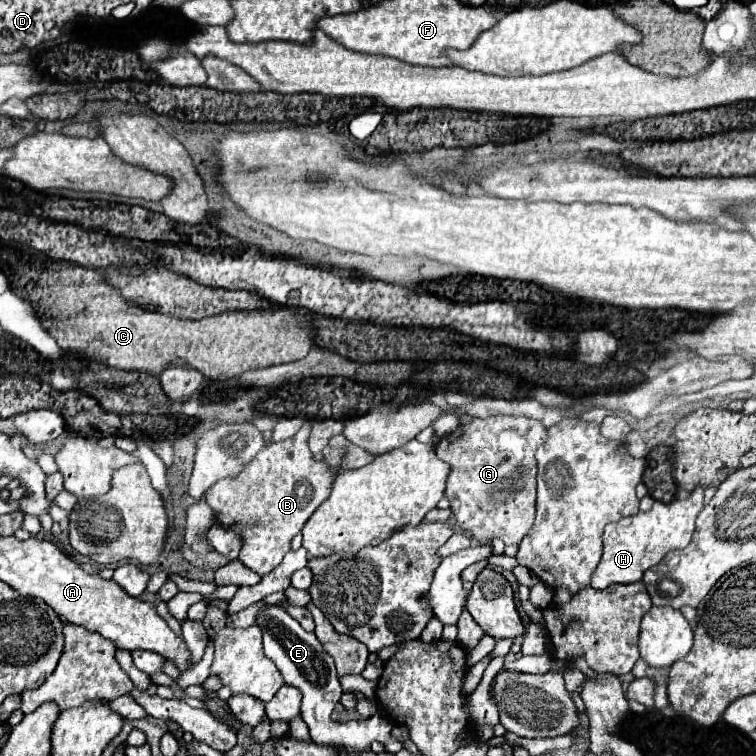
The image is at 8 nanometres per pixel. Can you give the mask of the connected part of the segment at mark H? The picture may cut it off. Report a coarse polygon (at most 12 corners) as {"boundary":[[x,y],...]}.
{"boundary":[[703,488],[603,532],[591,586],[631,584],[691,542]]}

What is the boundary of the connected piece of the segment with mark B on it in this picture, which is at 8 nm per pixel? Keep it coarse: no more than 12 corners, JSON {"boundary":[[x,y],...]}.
{"boundary":[[311,422],[205,494],[259,576],[291,550],[335,470]]}

